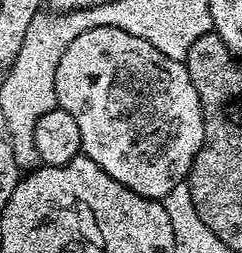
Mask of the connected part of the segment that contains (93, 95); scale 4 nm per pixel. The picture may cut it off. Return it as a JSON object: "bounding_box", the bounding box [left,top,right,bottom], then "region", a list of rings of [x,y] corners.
{"bounding_box":[54,25,204,201],"region":[[[101,25],[83,31],[62,53],[54,77],[56,101],[78,125],[80,149],[107,175],[144,199],[163,201],[174,185],[185,182],[194,157],[204,140],[204,118],[198,101],[198,89],[190,81],[187,66],[181,60],[158,53],[150,41],[134,37],[117,27]]]}

